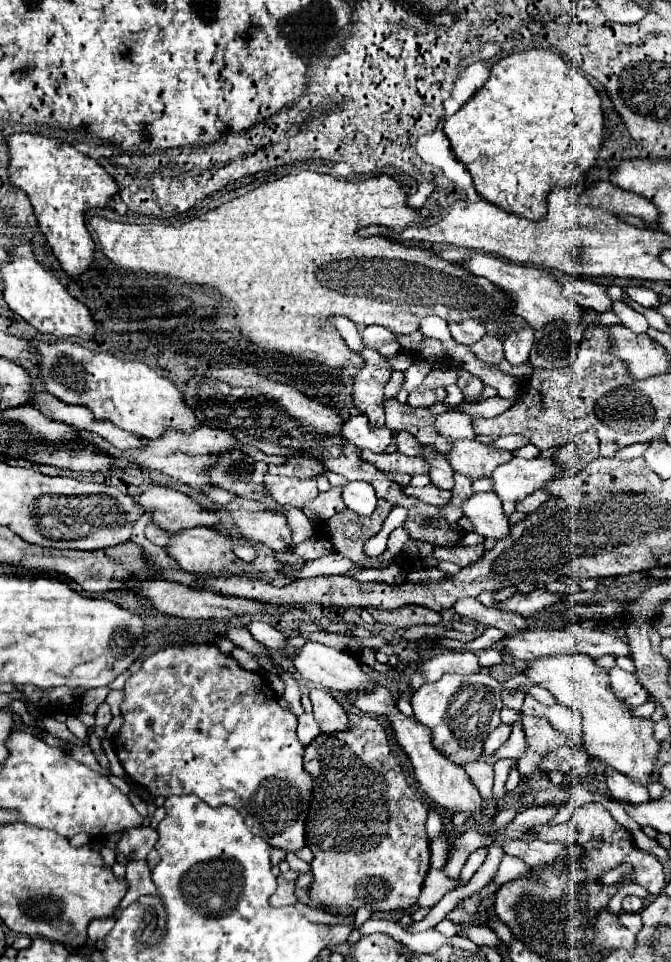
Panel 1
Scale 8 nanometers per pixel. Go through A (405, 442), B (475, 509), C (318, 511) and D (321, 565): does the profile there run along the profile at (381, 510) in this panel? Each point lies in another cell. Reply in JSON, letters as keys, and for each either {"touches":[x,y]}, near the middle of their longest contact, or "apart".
{"A":"apart","B":"apart","C":{"touches":[332,516]},"D":{"touches":[341,555]}}

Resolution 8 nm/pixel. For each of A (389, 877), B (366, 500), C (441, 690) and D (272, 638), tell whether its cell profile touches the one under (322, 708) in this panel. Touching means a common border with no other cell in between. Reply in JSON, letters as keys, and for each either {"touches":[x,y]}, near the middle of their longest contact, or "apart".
{"A":{"touches":[339,730]},"B":"apart","C":"apart","D":"apart"}

